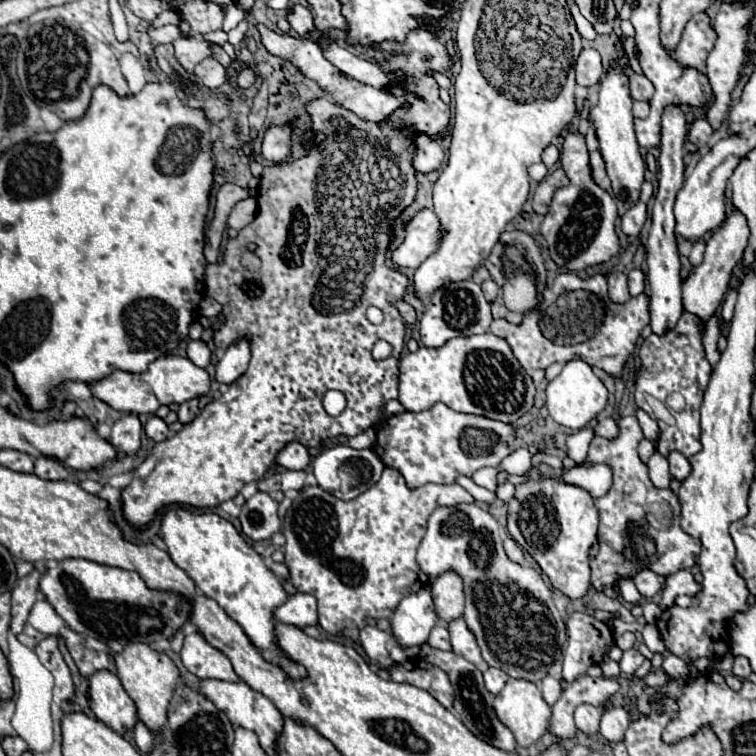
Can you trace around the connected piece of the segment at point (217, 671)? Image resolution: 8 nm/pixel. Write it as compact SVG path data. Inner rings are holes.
M191 630L185 636L181 660L183 660L185 668L191 674L195 674L197 678L217 678L217 680L241 682L241 678L235 674L229 658L221 650L213 648L197 630Z

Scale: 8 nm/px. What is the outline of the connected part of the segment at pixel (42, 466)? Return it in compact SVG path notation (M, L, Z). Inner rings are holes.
M39 456L35 460L35 474L43 480L67 480L69 472L65 470L65 466L55 460L55 458L47 458L47 456Z

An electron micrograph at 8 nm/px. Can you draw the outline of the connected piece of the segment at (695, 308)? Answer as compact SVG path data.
M733 210L725 222L705 240L705 260L701 266L693 268L693 274L685 280L683 284L683 306L689 312L695 312L701 320L709 320L709 316L713 312L719 310L725 292L729 290L729 282L731 282L731 272L735 270L735 266L741 262L743 252L747 248L747 240L749 240L749 226L745 216L739 210Z

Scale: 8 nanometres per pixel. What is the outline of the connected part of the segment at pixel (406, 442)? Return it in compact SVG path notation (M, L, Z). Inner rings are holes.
M435 404L429 410L423 412L401 412L391 416L379 430L377 430L377 440L373 444L373 452L381 458L381 462L387 468L399 470L401 476L405 478L409 488L423 486L427 482L433 484L453 484L457 476L467 476L471 478L479 468L485 466L499 466L505 456L515 452L515 430L509 424L495 422L483 416L473 416L473 414L459 414L445 404Z

